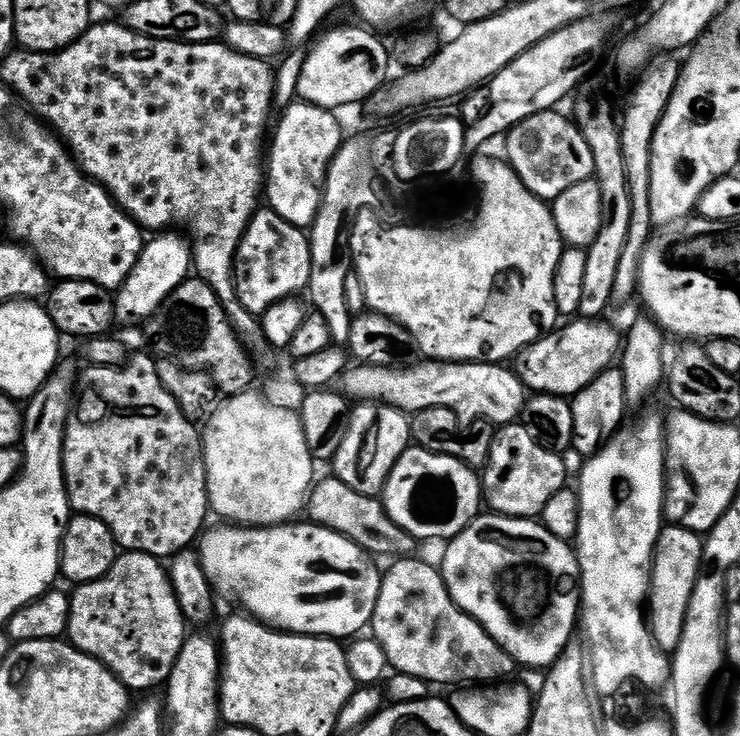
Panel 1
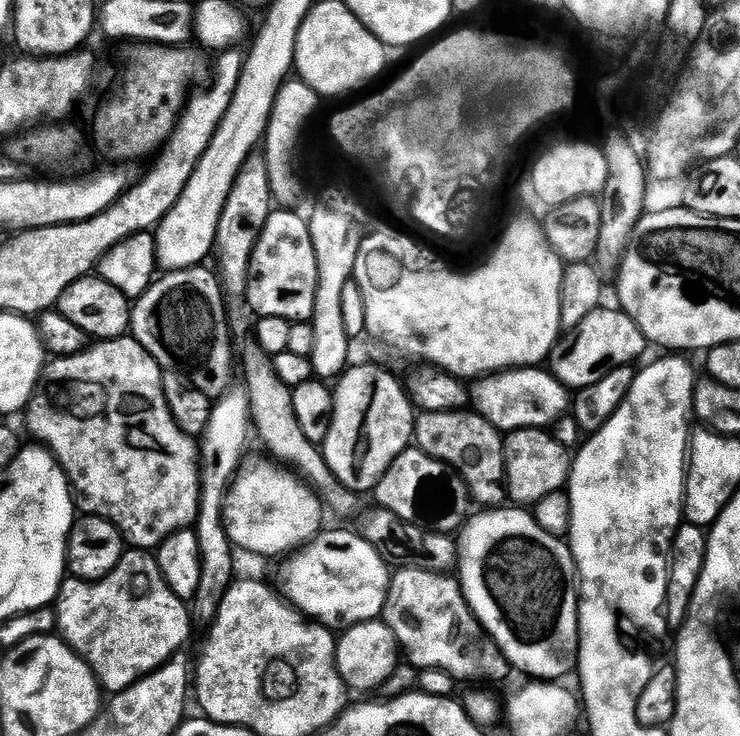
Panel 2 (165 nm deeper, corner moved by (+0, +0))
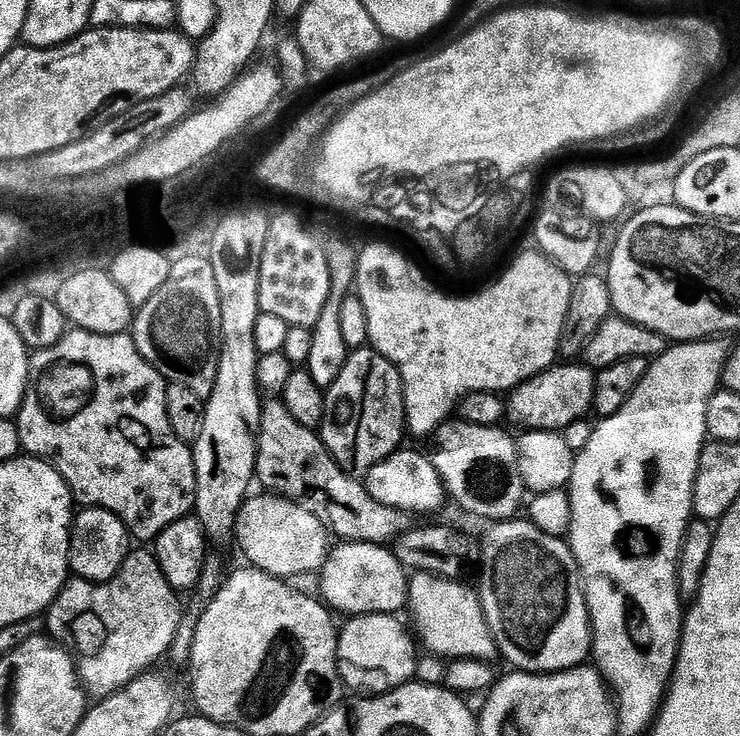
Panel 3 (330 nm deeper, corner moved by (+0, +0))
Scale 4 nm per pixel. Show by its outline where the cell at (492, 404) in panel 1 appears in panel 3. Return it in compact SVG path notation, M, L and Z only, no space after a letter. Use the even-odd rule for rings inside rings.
M564 362L541 372L511 393L510 410L528 430L560 432L593 411L597 373L584 362Z

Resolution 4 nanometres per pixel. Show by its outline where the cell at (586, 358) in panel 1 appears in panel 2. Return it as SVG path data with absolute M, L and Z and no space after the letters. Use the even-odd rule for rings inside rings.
M601 306L586 314L580 325L571 329L570 334L561 335L552 347L550 371L564 383L565 388L579 390L594 386L594 382L598 382L598 378L606 378L610 370L635 365L635 360L643 354L646 341L642 330L632 321L631 316L613 308Z

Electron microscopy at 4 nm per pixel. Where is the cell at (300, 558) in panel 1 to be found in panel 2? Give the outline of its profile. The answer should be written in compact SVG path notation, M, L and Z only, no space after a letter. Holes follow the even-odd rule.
M321 531L284 562L278 583L283 599L297 612L325 628L347 630L356 624L375 621L383 613L390 568L384 565L387 563L379 550L355 531Z

